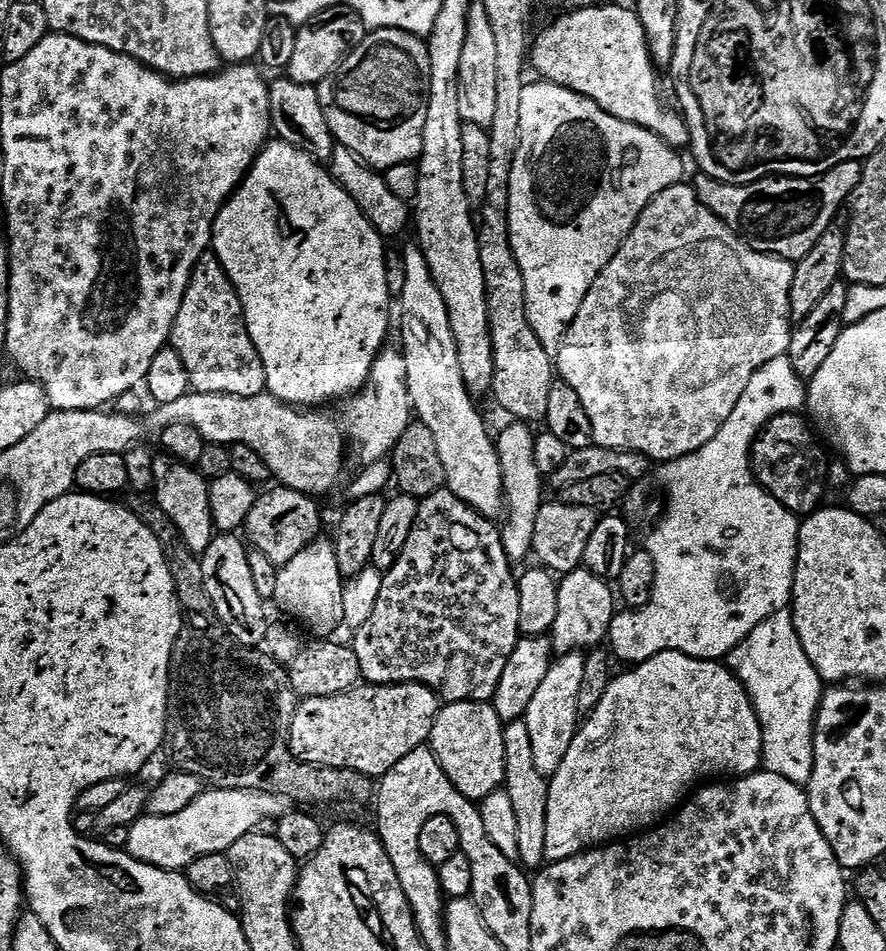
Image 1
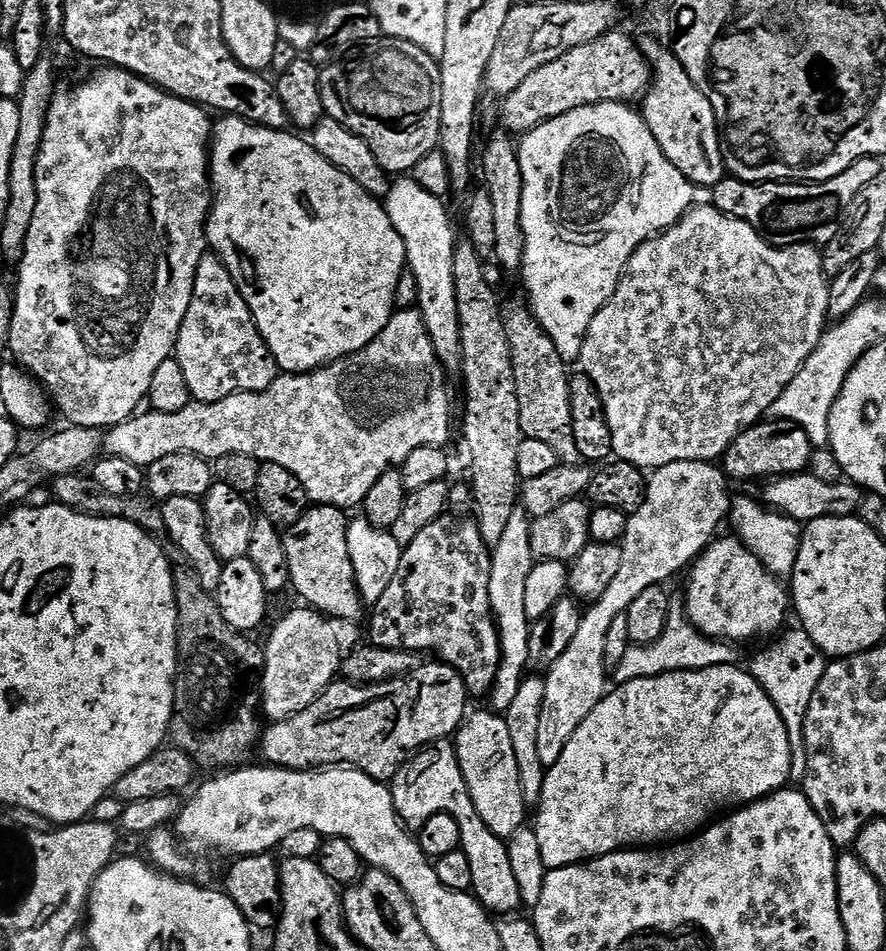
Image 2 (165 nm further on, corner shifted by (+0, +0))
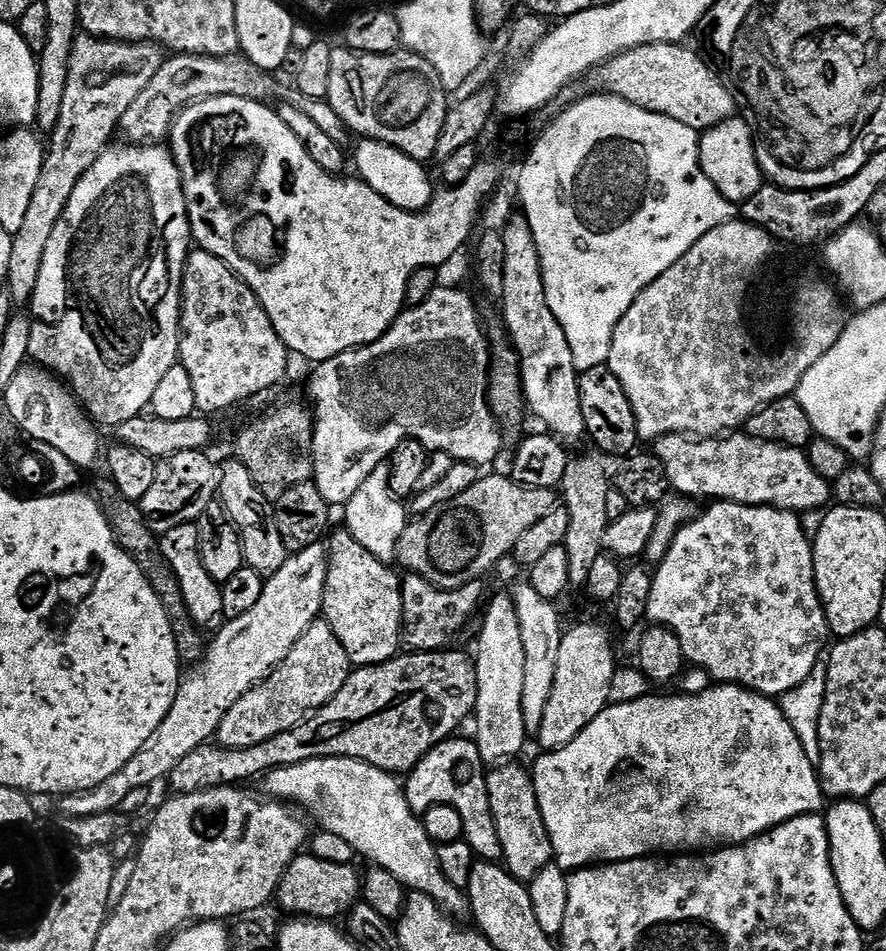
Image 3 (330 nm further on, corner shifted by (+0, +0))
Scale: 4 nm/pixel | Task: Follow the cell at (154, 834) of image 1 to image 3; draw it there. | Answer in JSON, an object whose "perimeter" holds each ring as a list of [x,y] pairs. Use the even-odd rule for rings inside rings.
{"perimeter":[[[323,756],[285,768],[273,768],[263,777],[262,783],[265,788],[263,791],[271,799],[299,806],[309,817],[312,815],[320,823],[319,827],[323,831],[338,834],[338,837],[348,842],[357,857],[365,856],[366,859],[372,860],[368,862],[375,867],[390,870],[390,874],[394,874],[394,878],[398,878],[398,882],[402,882],[405,889],[426,894],[438,907],[443,908],[445,913],[453,917],[460,916],[463,912],[465,915],[469,911],[467,895],[454,887],[446,874],[442,874],[442,866],[438,866],[437,845],[427,836],[421,824],[421,817],[409,806],[401,781],[396,780],[399,779],[393,773],[384,772],[381,768],[375,768],[372,764],[349,756]]]}

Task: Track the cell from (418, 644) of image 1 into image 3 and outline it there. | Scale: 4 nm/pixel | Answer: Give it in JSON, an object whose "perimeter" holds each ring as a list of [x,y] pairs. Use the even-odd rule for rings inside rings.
{"perimeter":[[[415,574],[405,575],[400,586],[404,615],[403,643],[414,652],[443,649],[447,645],[444,643],[448,636],[454,635],[475,610],[476,603],[480,600],[480,587],[479,583],[474,583],[464,588],[455,588],[453,592],[445,592],[434,587],[426,578]]]}

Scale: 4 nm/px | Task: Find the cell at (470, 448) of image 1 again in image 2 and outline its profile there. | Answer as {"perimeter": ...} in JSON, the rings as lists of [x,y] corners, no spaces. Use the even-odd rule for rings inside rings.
{"perimeter":[[[412,176],[397,177],[384,198],[391,225],[407,248],[407,267],[418,282],[418,310],[424,316],[430,338],[445,369],[461,367],[458,302],[455,294],[454,266],[458,240],[441,197],[420,186]]]}

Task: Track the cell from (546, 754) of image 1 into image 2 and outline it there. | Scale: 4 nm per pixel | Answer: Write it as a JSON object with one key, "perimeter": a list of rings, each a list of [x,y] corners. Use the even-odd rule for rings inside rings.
{"perimeter":[[[705,460],[670,462],[670,466],[657,468],[647,477],[648,497],[642,502],[640,509],[628,517],[628,528],[622,539],[624,557],[618,575],[615,576],[614,582],[610,582],[610,590],[606,590],[602,598],[595,600],[589,607],[592,609],[587,609],[583,613],[578,634],[570,642],[570,646],[566,647],[566,652],[551,665],[552,673],[546,676],[544,713],[538,726],[538,756],[544,765],[551,766],[554,762],[558,762],[558,758],[562,758],[562,750],[566,750],[566,742],[574,738],[578,726],[582,726],[590,710],[594,710],[594,706],[598,706],[598,702],[603,700],[609,691],[610,664],[607,658],[606,640],[611,627],[627,613],[631,603],[644,590],[655,584],[668,582],[671,576],[678,575],[684,567],[685,571],[715,539],[716,530],[723,520],[725,523],[729,517],[732,505],[728,488],[730,480],[727,473],[718,467],[720,466]]]}

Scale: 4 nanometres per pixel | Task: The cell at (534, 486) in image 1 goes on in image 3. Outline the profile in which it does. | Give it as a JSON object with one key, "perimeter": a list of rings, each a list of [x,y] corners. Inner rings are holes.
{"perimeter":[[[511,595],[496,596],[489,602],[488,609],[484,612],[484,621],[480,624],[480,637],[476,640],[474,663],[476,665],[474,739],[480,751],[480,757],[488,766],[499,766],[505,762],[515,761],[517,759],[515,756],[524,748],[524,739],[529,739],[530,733],[526,730],[526,724],[522,718],[522,681],[526,675],[526,650],[522,650],[522,630]]]}

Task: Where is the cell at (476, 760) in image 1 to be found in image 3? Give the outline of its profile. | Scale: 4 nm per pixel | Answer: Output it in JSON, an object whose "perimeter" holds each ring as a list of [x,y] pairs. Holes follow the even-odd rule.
{"perimeter":[[[506,762],[487,773],[487,796],[490,798],[491,814],[502,842],[501,856],[505,868],[516,880],[529,882],[553,859],[552,843],[541,817],[536,788],[531,775],[517,763]]]}

